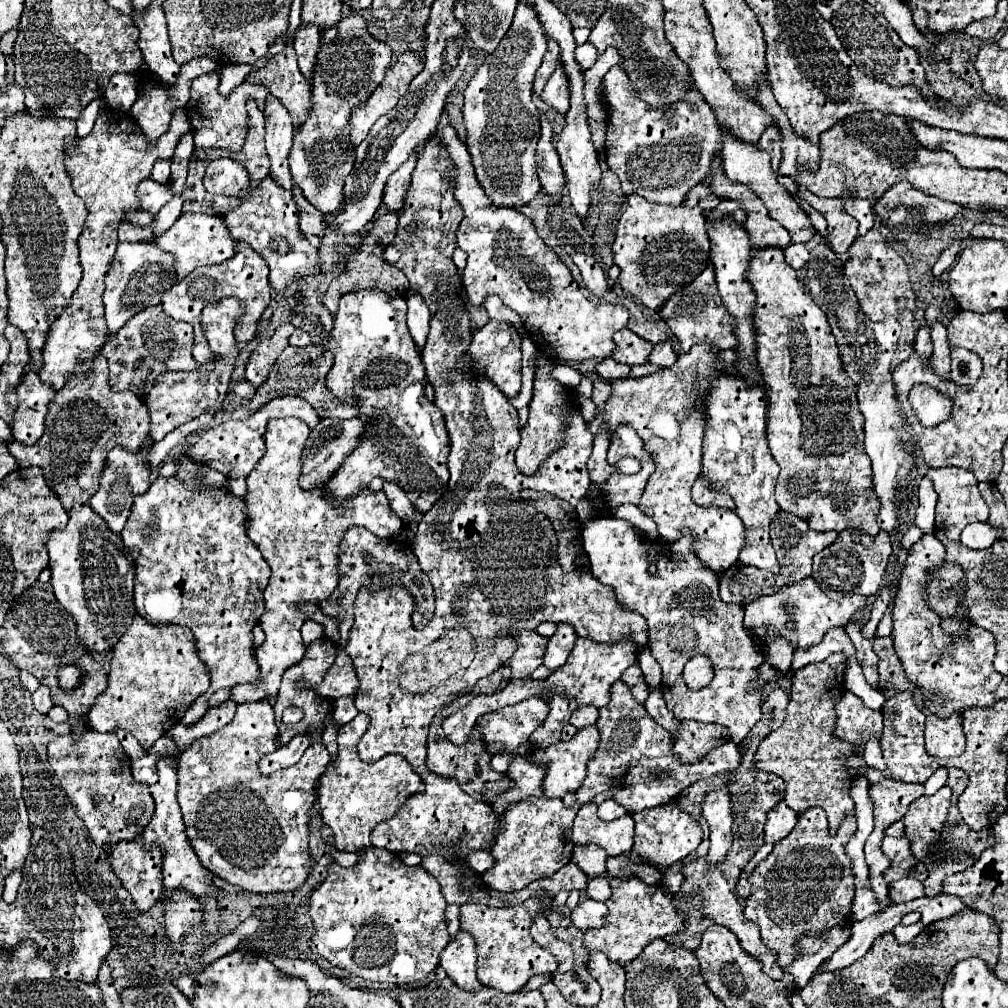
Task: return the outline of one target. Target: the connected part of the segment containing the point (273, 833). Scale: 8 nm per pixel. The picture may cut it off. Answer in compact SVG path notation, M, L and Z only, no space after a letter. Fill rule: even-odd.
M267 699L243 703L227 727L195 739L195 743L183 753L179 761L179 791L177 801L183 813L189 841L203 865L231 883L237 889L251 893L279 893L295 891L311 875L317 863L309 851L309 821L315 805L315 785L319 775L329 763L329 751L323 743L313 743L309 753L299 763L279 769L271 775L259 775L259 759L277 749L279 731L275 725L273 707Z

